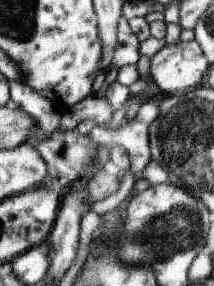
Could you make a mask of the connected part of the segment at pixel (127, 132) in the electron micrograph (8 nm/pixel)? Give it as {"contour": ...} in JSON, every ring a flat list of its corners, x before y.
{"contour":[[148,100,137,109,136,116,132,120,126,121,112,132,104,130,104,140,102,127,99,125,95,125,89,134,91,139,96,140,96,144,122,146,130,160,128,170,133,174,139,174,149,161,148,126,158,116,158,100]]}

